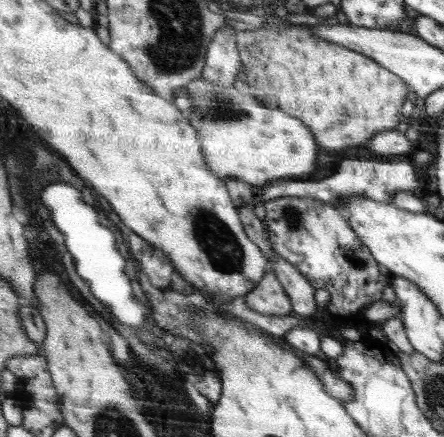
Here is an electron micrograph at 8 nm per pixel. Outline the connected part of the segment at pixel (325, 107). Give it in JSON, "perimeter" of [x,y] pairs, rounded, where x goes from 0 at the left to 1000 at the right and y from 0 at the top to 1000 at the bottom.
{"perimeter":[[[658,57],[642,69],[592,69],[561,64],[534,69],[534,114],[545,146],[550,199],[561,215],[595,243],[642,254],[662,270],[678,272],[707,302],[730,350],[770,355],[782,339],[820,334],[858,300],[885,300],[899,284],[899,252],[921,215],[917,188],[887,162],[845,142],[829,126],[791,114],[788,108],[712,87],[687,57]]]}

